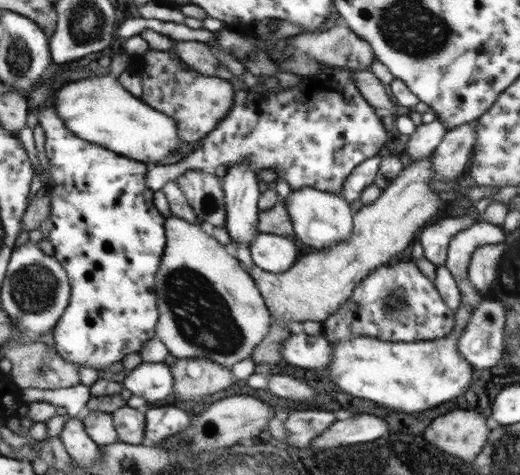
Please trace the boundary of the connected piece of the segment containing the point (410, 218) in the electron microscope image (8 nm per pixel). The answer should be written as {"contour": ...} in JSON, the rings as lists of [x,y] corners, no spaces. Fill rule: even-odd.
{"contour":[[[431,156],[412,161],[377,200],[359,208],[355,213],[355,228],[347,240],[332,248],[321,248],[299,257],[287,271],[281,273],[271,273],[253,265],[250,272],[253,273],[255,286],[259,287],[275,322],[297,330],[305,321],[325,321],[353,295],[371,271],[403,253],[411,245],[415,233],[425,227],[443,205],[439,193],[429,185],[431,179],[435,179]]]}

